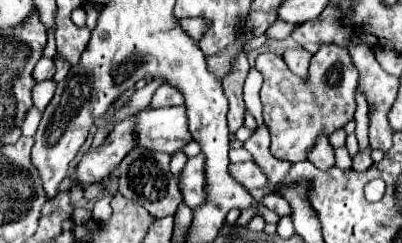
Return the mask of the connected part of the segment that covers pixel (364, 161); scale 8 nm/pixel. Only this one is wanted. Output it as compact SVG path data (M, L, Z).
M368 146L364 151L359 151L352 159L352 169L364 173L373 164L371 152L371 146Z

